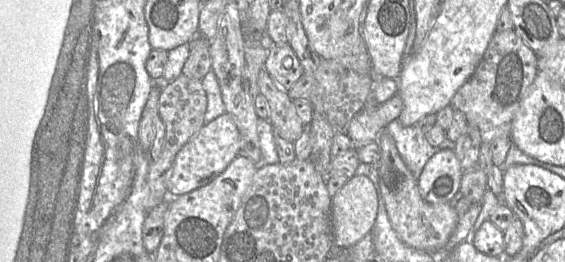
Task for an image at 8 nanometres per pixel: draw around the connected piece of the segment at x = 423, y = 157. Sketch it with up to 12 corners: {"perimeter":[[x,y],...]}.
{"perimeter":[[399,119],[387,131],[403,162],[417,179],[427,161],[455,148],[445,139],[432,147],[416,126]]}

